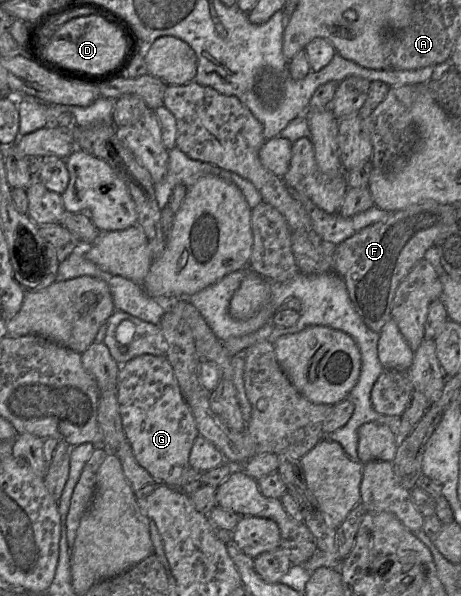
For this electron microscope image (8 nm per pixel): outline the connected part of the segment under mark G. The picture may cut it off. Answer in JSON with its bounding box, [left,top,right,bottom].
[117,354,201,488]

